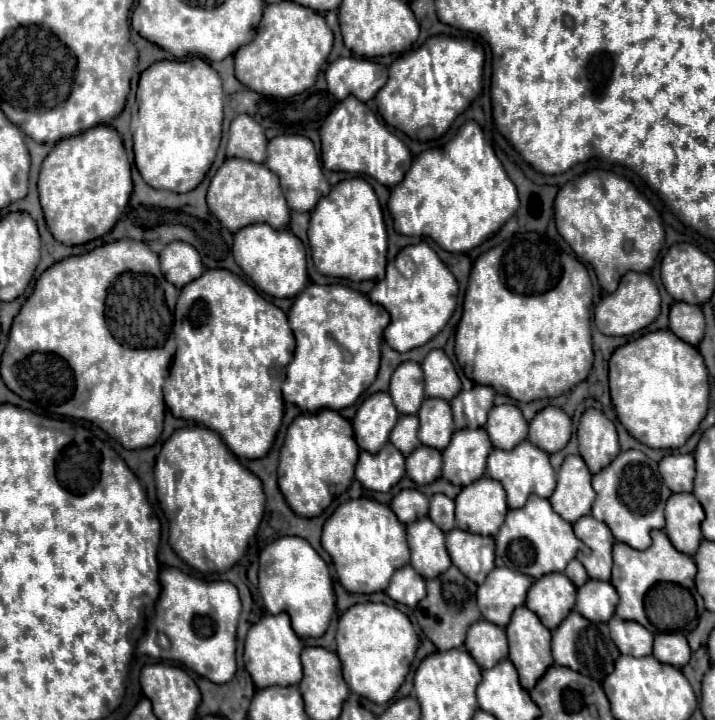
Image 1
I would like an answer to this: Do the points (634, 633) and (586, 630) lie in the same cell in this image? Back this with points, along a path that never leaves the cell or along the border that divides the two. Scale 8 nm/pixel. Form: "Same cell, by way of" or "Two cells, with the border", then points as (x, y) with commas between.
Two cells, with the border (607, 623), (609, 631), (611, 632), (612, 640), (614, 641), (614, 644), (616, 644), (616, 646), (618, 647), (618, 650), (621, 652), (621, 655)

